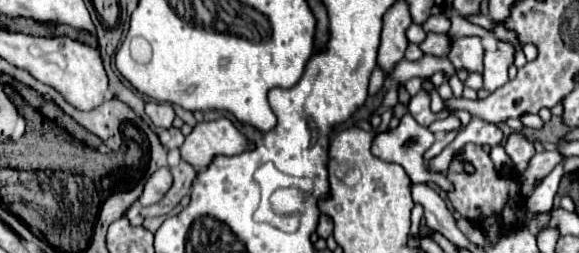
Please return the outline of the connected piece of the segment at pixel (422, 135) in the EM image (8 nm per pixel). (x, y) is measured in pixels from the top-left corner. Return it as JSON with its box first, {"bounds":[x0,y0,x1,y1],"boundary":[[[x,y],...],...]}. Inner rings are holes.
{"bounds":[370,113,452,191],"boundary":[[[406,113],[406,115],[400,119],[400,123],[398,123],[396,129],[386,129],[386,131],[382,131],[382,133],[376,133],[370,149],[372,149],[372,153],[374,153],[376,157],[380,157],[380,159],[384,159],[384,161],[392,161],[392,163],[402,165],[404,171],[408,173],[408,177],[410,177],[414,183],[434,181],[434,183],[438,183],[444,191],[450,191],[450,189],[452,189],[452,183],[446,179],[446,175],[430,173],[430,169],[426,169],[426,163],[424,163],[424,159],[422,159],[424,151],[426,151],[432,143],[434,143],[434,135],[432,135],[426,127],[418,125],[416,119],[414,119],[410,113]],[[410,141],[414,141],[414,145],[410,145]]]}

